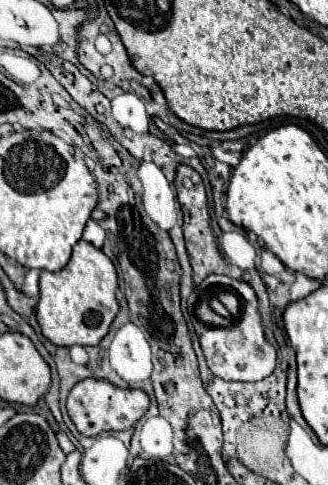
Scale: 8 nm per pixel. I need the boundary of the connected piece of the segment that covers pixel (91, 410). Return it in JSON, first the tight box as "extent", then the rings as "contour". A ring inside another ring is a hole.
{"extent":[67,378,149,436],"contour":[[[87,378],[81,380],[67,398],[67,412],[77,426],[77,430],[85,436],[97,436],[101,432],[111,432],[111,430],[127,430],[135,426],[139,418],[149,410],[149,396],[143,390],[123,390],[115,388],[107,380],[95,380]]]}

